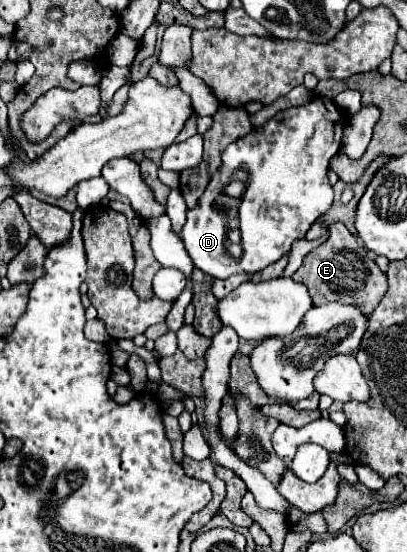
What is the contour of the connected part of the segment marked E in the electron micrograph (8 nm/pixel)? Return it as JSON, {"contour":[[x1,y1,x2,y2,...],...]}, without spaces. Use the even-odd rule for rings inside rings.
{"contour":[[341,222,331,224,329,238,305,256,301,268,295,272,295,282,303,282,309,288,315,306,333,300,355,304,363,310,365,316,375,310,379,298,383,298,383,294,387,292,387,276,379,270,375,260,371,260,369,250,361,244,361,240,353,236]]}

